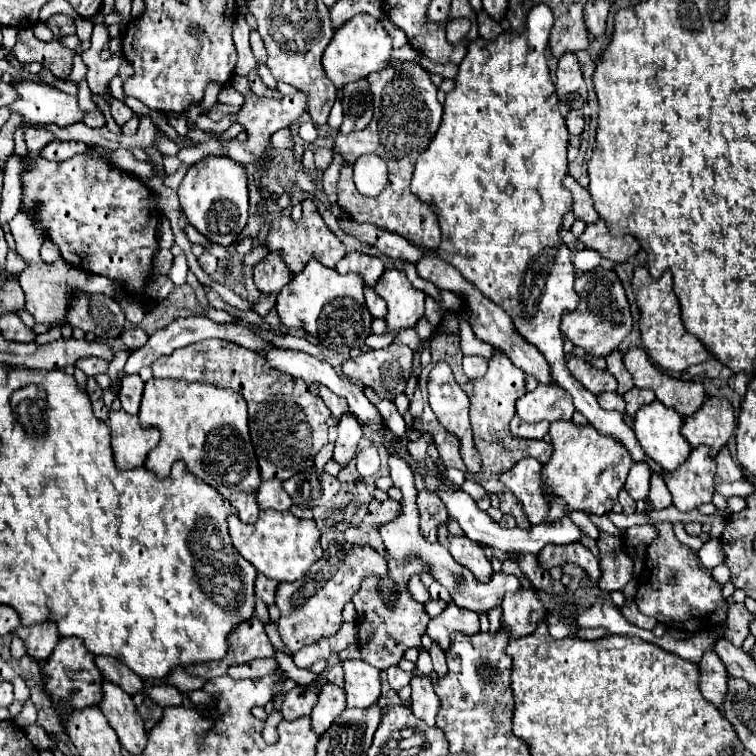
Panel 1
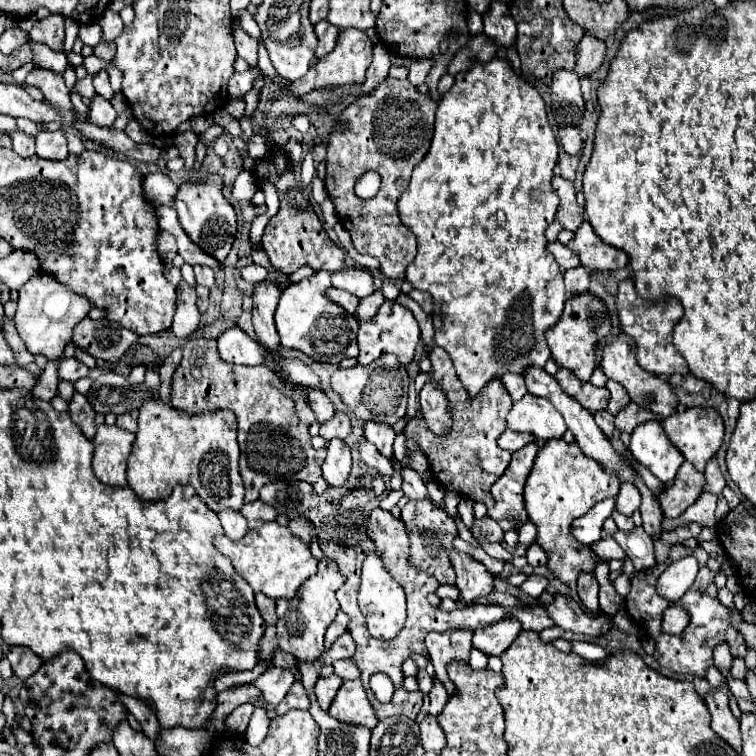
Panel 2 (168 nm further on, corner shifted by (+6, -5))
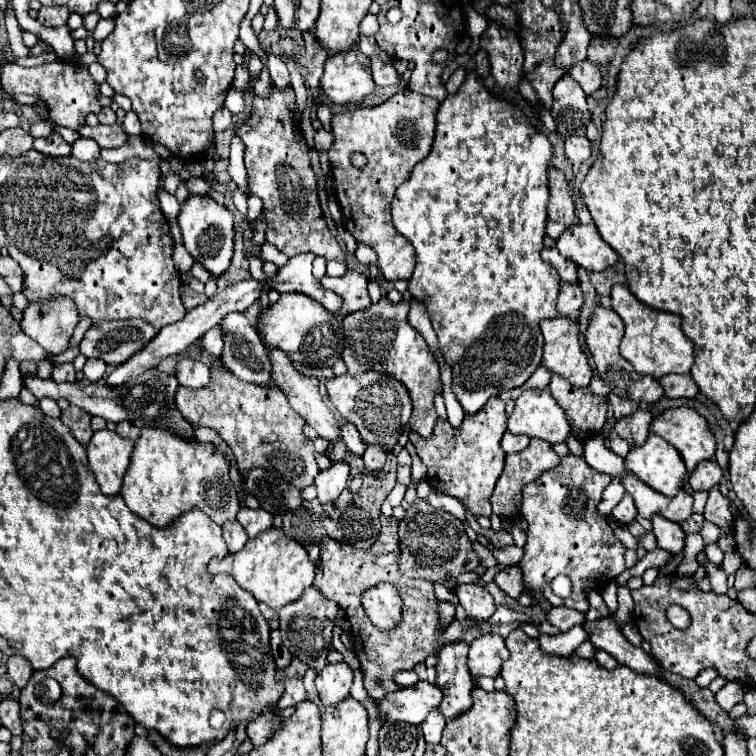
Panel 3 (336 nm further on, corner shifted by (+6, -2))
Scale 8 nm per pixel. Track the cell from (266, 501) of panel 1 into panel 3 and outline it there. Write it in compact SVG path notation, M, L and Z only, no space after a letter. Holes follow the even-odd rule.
M240 507L238 517L236 517L242 527L246 529L248 537L256 537L258 533L266 531L268 527L272 527L272 513L264 511L264 509L248 509L248 507Z

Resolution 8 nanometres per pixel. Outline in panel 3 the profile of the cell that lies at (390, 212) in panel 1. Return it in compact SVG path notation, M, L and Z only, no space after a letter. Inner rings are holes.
M398 91L388 101L374 107L354 107L332 117L334 143L328 151L334 195L342 209L342 225L358 243L372 247L378 255L378 269L388 281L410 279L416 263L414 247L392 225L390 203L398 185L402 185L414 165L422 161L434 139L436 111L440 103L416 91ZM362 153L366 165L362 169L352 165L352 155Z

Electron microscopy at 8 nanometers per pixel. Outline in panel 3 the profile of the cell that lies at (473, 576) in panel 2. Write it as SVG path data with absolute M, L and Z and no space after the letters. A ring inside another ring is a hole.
M462 583L456 587L456 597L458 597L460 605L466 609L466 615L476 621L486 621L496 609L492 595L482 585L464 585Z

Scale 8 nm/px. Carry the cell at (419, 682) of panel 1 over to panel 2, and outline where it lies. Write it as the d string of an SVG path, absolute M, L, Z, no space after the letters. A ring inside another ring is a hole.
M426 716L426 720L420 722L420 742L426 752L440 752L446 746L444 732L436 718Z

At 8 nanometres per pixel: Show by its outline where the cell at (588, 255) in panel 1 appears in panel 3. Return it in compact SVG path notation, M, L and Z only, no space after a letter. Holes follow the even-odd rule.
M562 283L560 297L558 297L558 313L576 317L578 309L582 307L582 289L578 283Z

